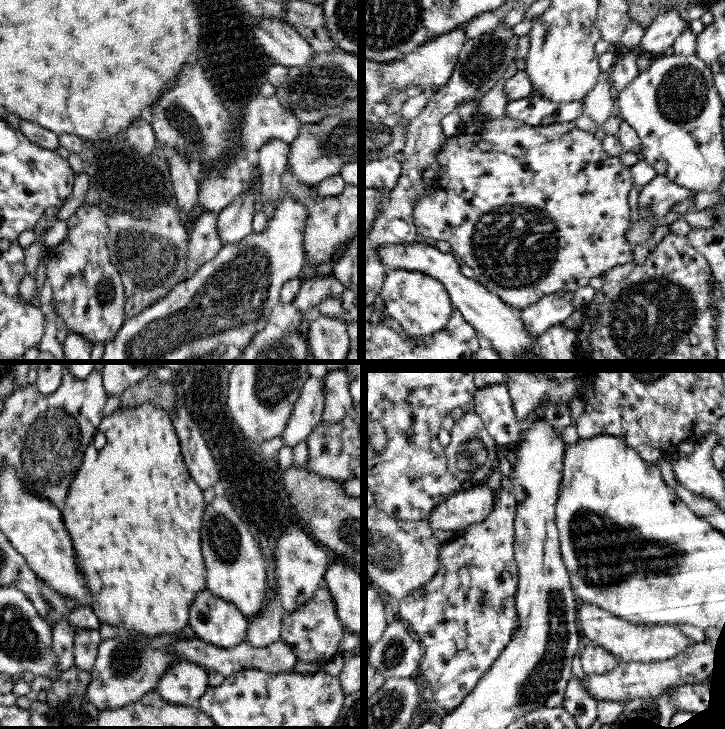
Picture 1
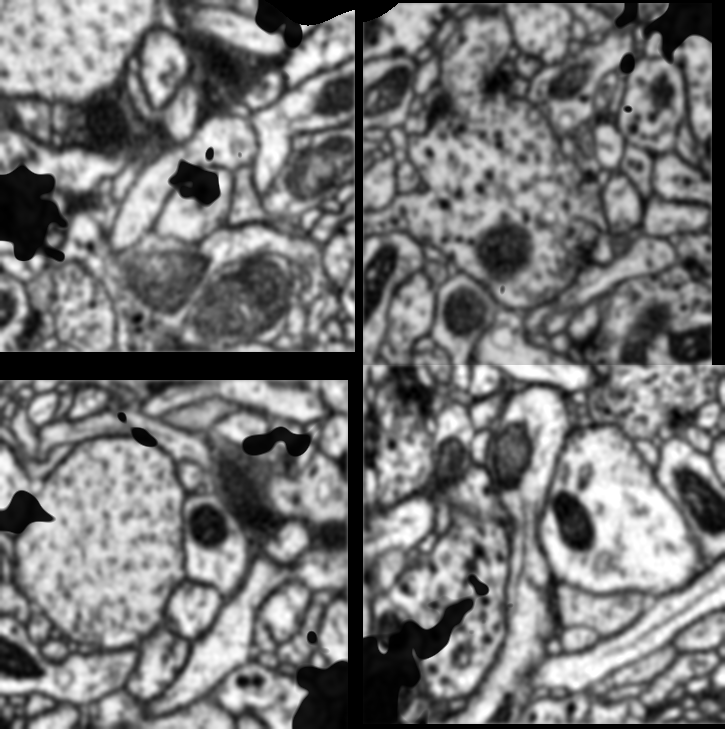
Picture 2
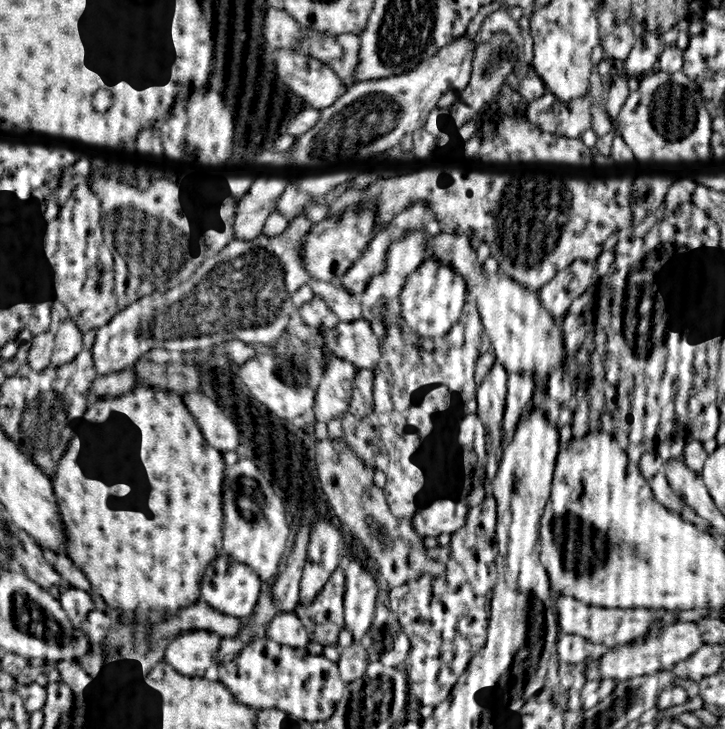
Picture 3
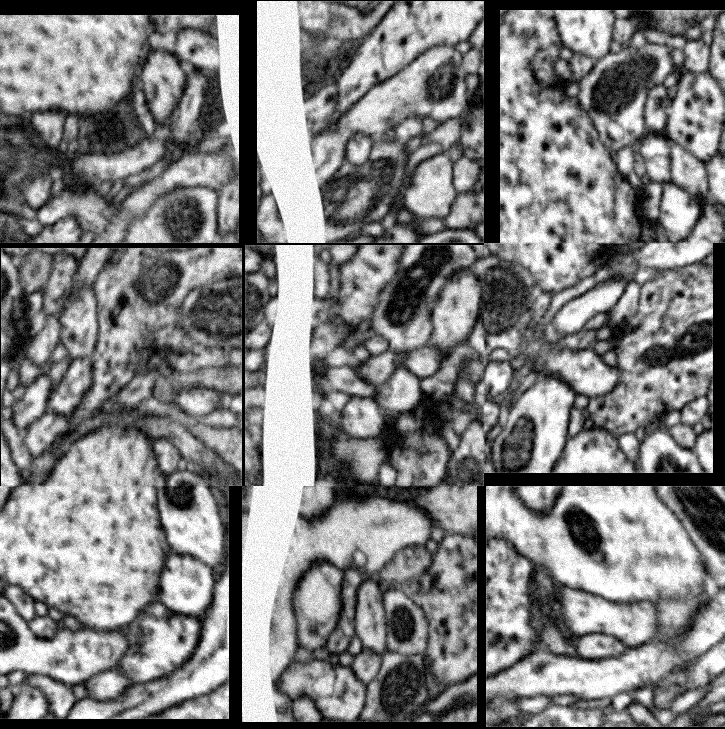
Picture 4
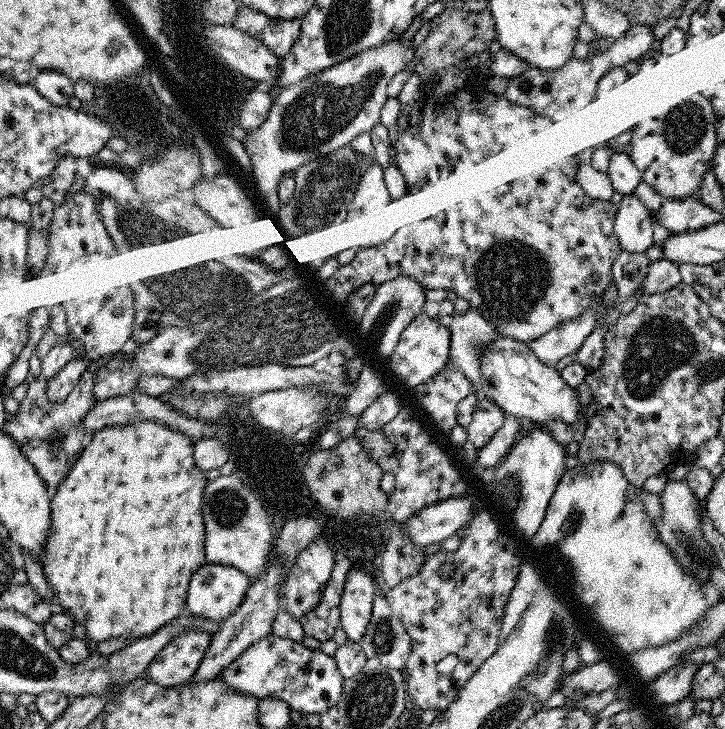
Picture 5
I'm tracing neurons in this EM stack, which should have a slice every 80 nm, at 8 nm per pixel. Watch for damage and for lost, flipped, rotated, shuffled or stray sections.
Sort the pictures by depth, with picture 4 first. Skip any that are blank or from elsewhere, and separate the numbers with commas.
4, 2, 5, 3, 1

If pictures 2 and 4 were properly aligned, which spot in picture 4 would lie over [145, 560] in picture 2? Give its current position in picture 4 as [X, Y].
[131, 539]

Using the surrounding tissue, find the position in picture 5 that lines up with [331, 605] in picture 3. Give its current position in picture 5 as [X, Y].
[329, 602]

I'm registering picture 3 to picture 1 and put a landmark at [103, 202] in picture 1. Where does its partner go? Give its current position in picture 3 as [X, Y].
[106, 178]

